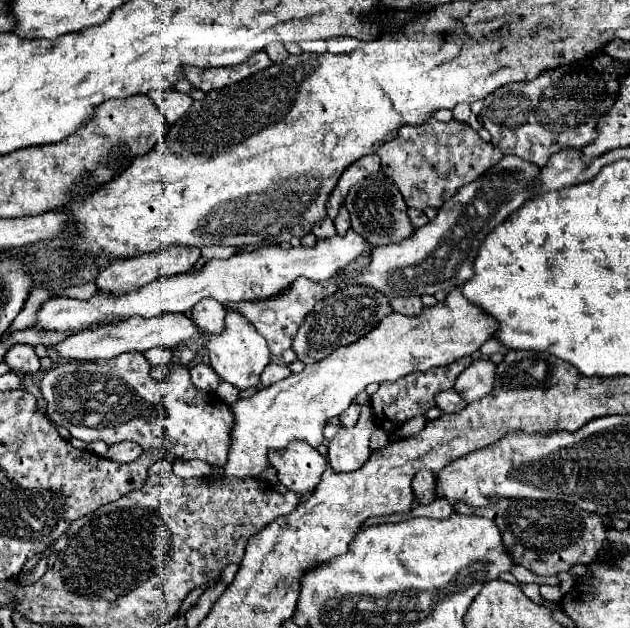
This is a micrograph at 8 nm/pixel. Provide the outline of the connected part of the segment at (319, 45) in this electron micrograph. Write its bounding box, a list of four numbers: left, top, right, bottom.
[297,40,327,54]

